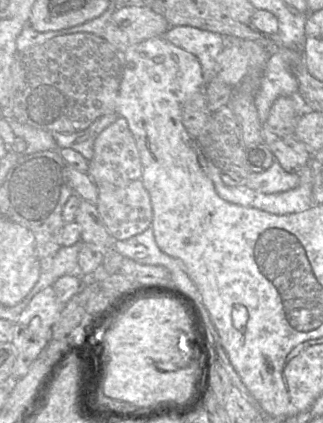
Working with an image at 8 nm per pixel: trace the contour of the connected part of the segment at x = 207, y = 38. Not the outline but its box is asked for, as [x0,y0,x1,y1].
[163,26,224,86]

